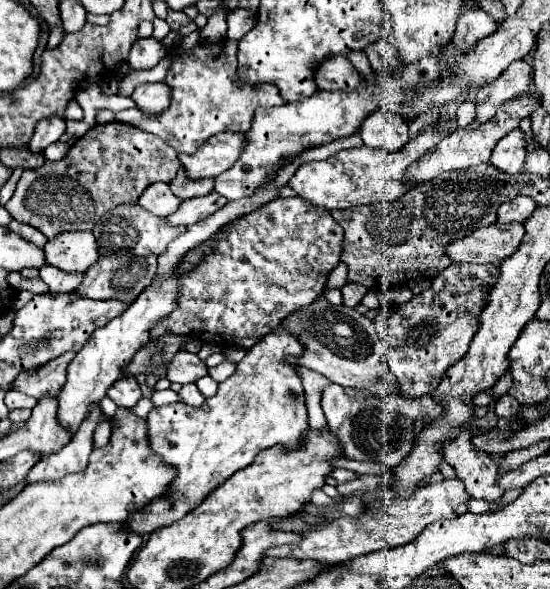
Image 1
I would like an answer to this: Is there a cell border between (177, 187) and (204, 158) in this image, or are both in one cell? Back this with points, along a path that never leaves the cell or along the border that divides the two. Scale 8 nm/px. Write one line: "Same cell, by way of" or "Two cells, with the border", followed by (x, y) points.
Two cells, with the border (182, 166), (184, 166), (184, 170), (187, 172), (187, 175), (190, 177), (190, 180), (203, 180), (204, 178), (209, 177), (215, 178)

